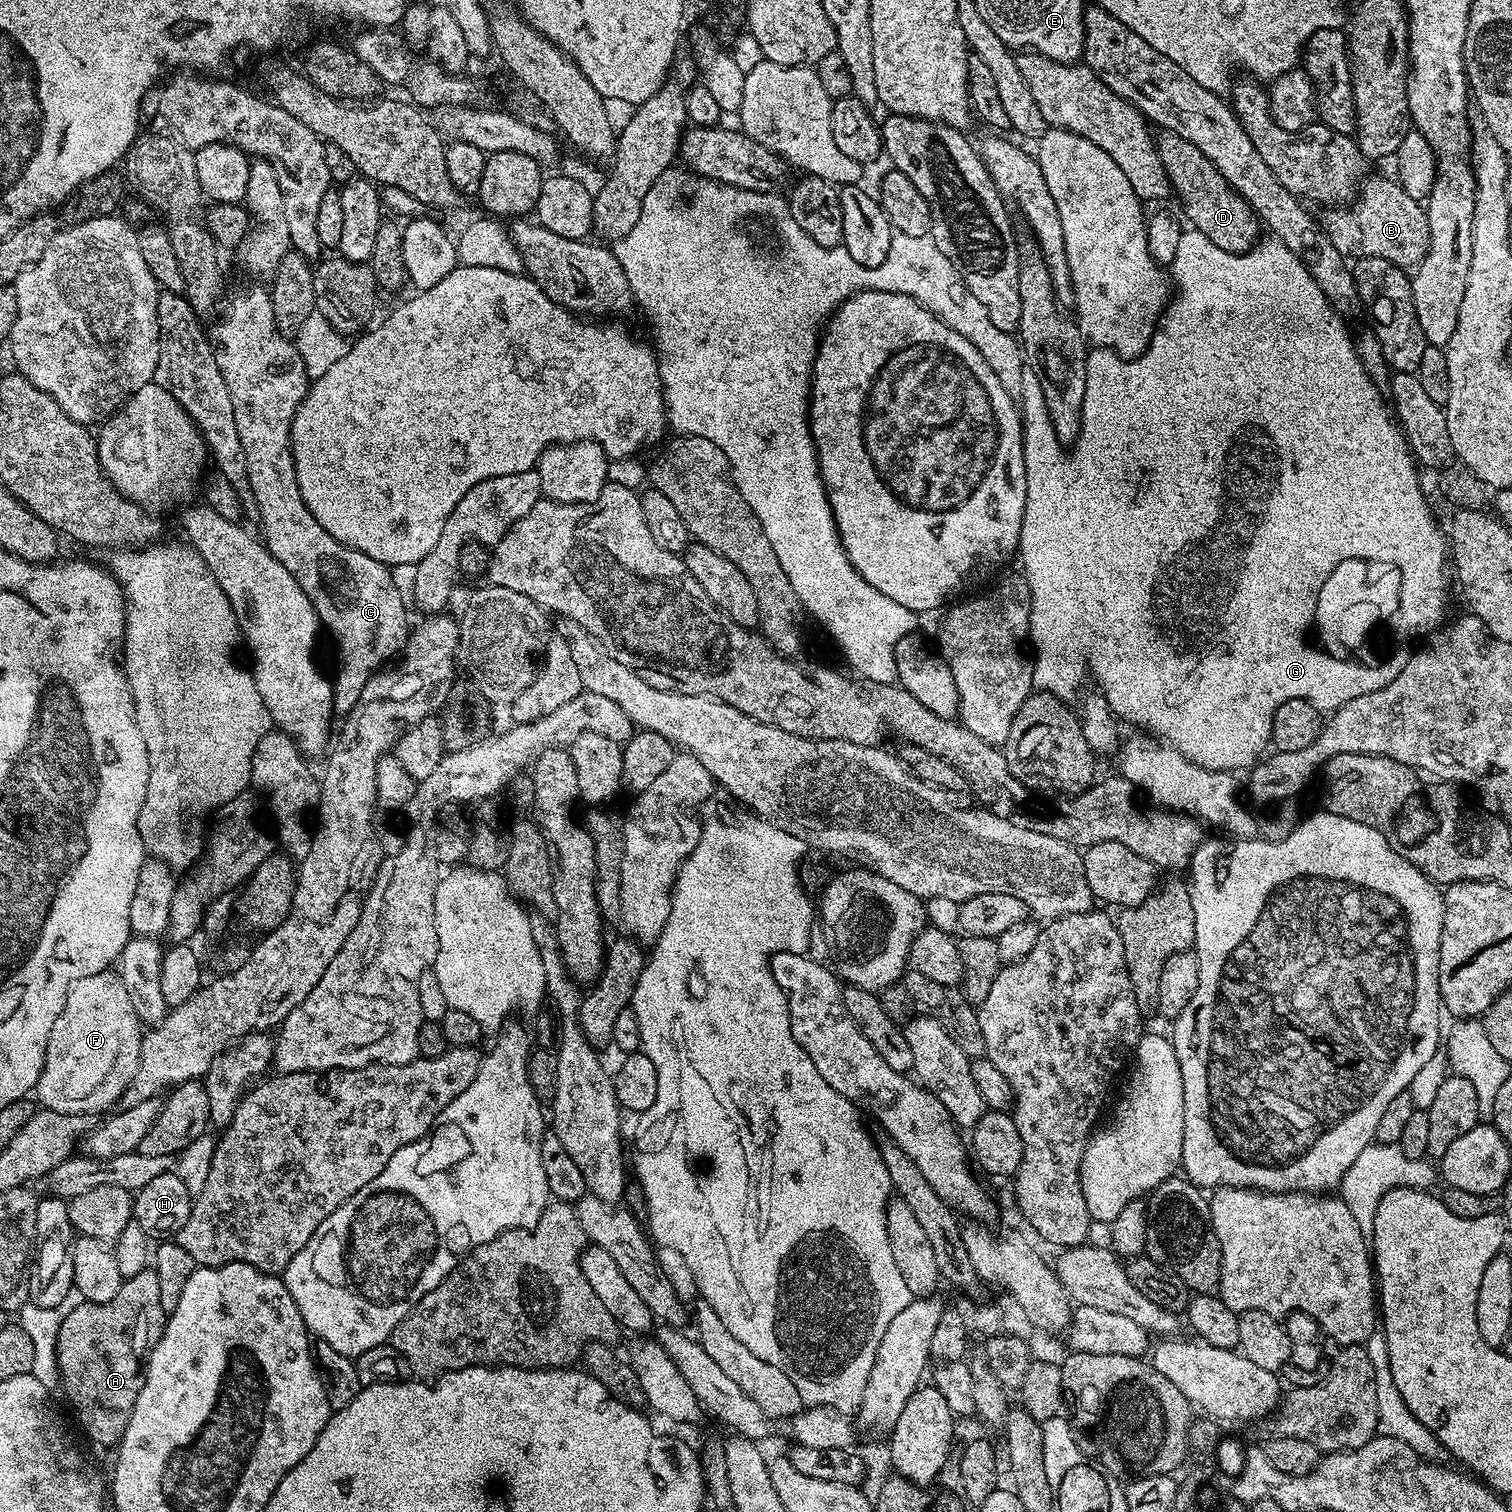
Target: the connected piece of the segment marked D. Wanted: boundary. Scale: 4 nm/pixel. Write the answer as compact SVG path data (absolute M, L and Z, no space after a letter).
M1161 131L1154 143L1168 174L1171 189L1180 195L1184 212L1192 219L1191 227L1195 231L1206 234L1206 238L1227 252L1246 252L1257 243L1262 225L1256 213L1232 189L1230 182L1226 182L1214 162L1210 162L1210 158L1206 158L1206 154L1194 146L1194 142L1186 142L1173 132Z

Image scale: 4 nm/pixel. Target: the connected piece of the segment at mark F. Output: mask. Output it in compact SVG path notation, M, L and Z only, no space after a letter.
M109 970L90 974L90 978L78 978L78 982L68 987L66 1006L62 1006L62 1014L58 1014L54 1030L50 1032L44 1069L34 1089L35 1099L47 1111L60 1112L63 1116L83 1116L92 1112L104 1114L115 1109L138 1074L141 1039L142 1025L126 994L126 986L122 986L119 971Z

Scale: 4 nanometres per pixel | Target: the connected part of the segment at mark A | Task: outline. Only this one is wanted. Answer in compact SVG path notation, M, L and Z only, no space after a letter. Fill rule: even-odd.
M147 1266L140 1273L125 1279L114 1298L105 1304L80 1304L64 1316L56 1339L56 1371L59 1383L72 1403L78 1419L84 1423L88 1436L96 1444L119 1445L130 1414L134 1414L134 1402L144 1385L144 1372L148 1368L148 1355L164 1333L166 1314L162 1310L162 1290L158 1286L155 1267Z

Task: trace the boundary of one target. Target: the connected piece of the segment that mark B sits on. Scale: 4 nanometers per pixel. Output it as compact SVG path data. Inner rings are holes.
M1392 178L1367 181L1362 192L1368 196L1372 196L1372 192L1380 192L1384 208L1380 208L1380 212L1372 212L1372 204L1368 204L1368 200L1360 196L1347 210L1333 211L1336 213L1326 223L1326 231L1334 246L1345 254L1353 252L1353 257L1356 258L1386 258L1386 262L1394 262L1394 266L1405 270L1419 268L1420 263L1428 256L1428 244L1432 241L1428 213L1421 201L1410 198L1402 185Z

